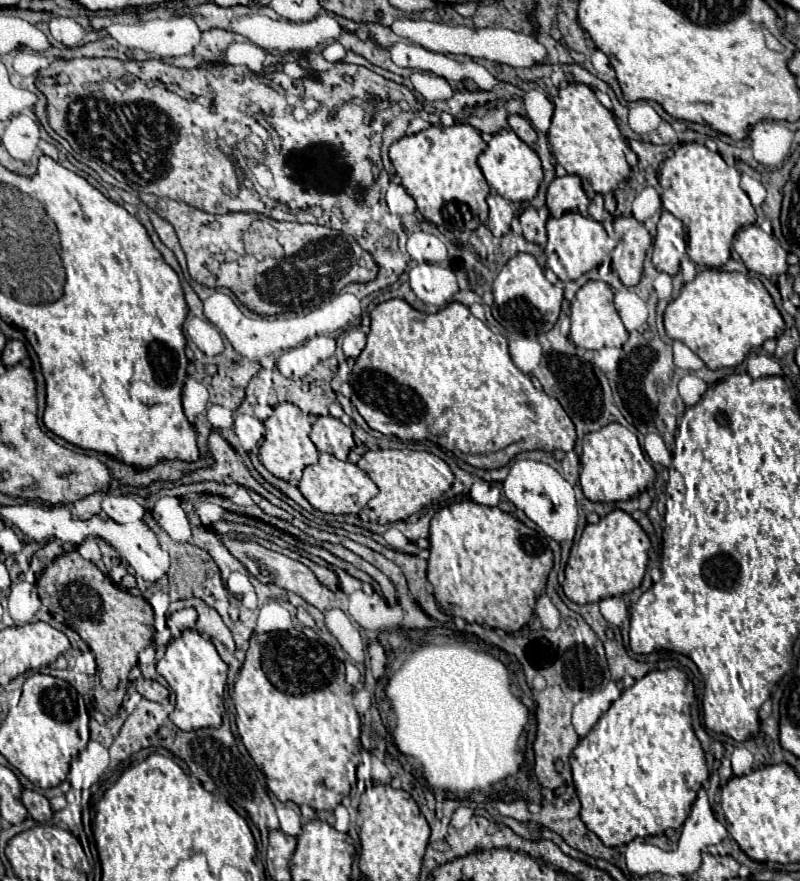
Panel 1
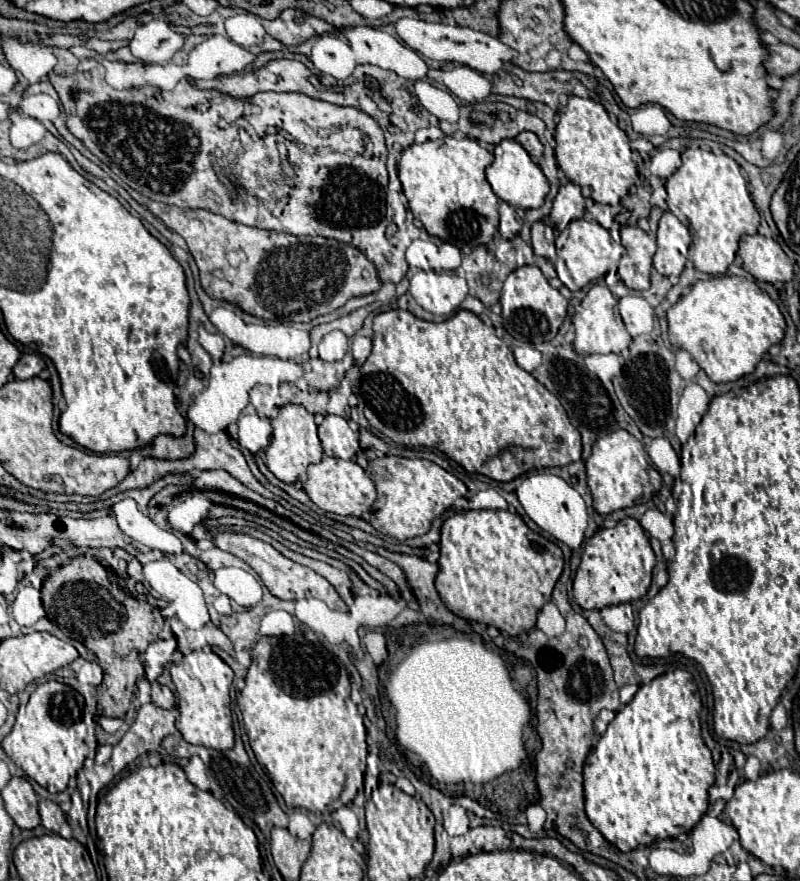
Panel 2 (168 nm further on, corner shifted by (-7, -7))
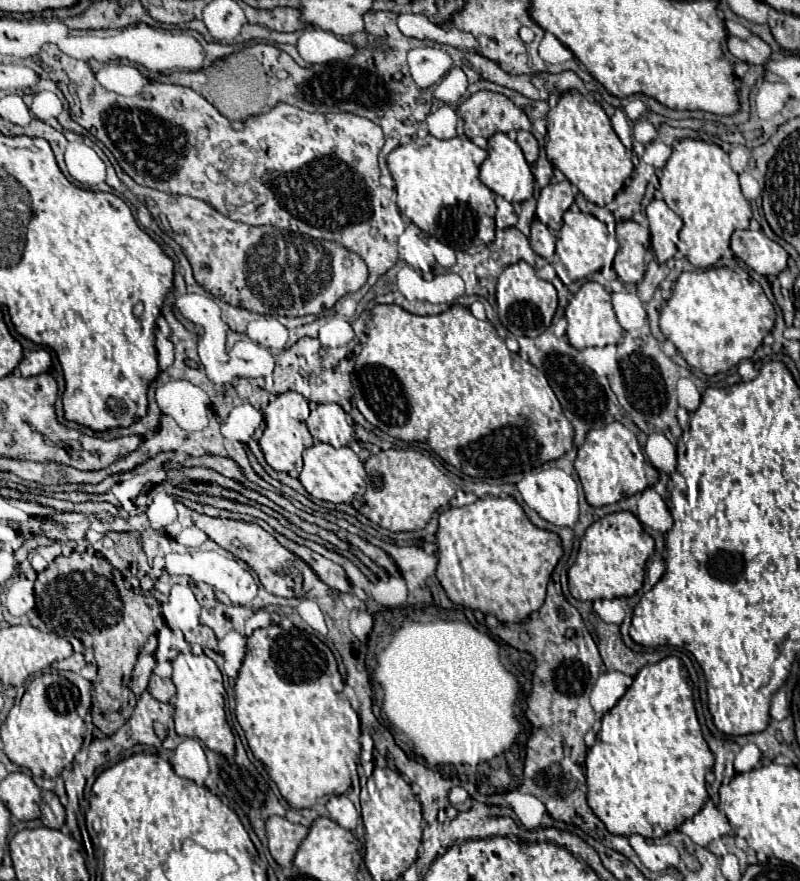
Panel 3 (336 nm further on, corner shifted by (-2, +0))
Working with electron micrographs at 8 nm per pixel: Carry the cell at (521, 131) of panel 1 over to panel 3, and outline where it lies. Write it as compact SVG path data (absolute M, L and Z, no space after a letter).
M518 130L518 138L516 138L516 142L520 144L520 148L522 148L524 158L528 160L528 164L534 164L536 158L538 158L538 142L536 142L536 138L532 136L532 132Z

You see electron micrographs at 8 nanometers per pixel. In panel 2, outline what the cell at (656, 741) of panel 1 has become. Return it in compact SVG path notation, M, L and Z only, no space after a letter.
M675 669L641 685L635 697L617 711L605 735L601 735L585 761L587 817L601 835L621 851L631 851L639 845L651 845L669 837L675 839L693 829L709 807L707 789L715 783L715 765L701 737L701 697L691 679L689 671Z

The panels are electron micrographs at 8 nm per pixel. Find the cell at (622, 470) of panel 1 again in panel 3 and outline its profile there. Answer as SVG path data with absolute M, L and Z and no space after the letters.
M612 422L602 430L592 430L586 434L586 442L578 450L574 468L580 476L590 506L608 506L620 502L622 498L644 492L646 486L650 488L658 482L658 470L644 458L636 436L620 422Z

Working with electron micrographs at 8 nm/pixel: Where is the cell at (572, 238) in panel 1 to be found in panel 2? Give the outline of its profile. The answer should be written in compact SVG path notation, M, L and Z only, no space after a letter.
M577 219L571 221L569 225L559 233L555 239L555 247L557 251L557 262L555 270L558 278L564 286L570 291L575 292L585 287L589 281L595 281L599 277L605 277L605 283L610 291L618 298L623 297L622 289L619 292L619 283L623 283L616 270L609 271L611 265L611 251L613 251L613 239L609 235L607 229L603 229L597 221L585 221L585 219Z

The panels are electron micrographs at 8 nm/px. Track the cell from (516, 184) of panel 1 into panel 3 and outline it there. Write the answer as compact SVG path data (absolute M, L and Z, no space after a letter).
M498 132L488 140L488 158L484 160L484 164L480 166L480 180L496 194L500 194L502 198L506 198L512 204L520 204L528 198L532 198L534 194L534 174L530 164L526 162L520 146L508 138L508 134Z

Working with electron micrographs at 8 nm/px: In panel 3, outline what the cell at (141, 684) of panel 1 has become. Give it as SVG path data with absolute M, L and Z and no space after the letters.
M152 674L150 676L150 684L148 684L148 692L160 702L170 702L170 698L176 692L176 688L174 688L170 678L160 678L160 676Z

